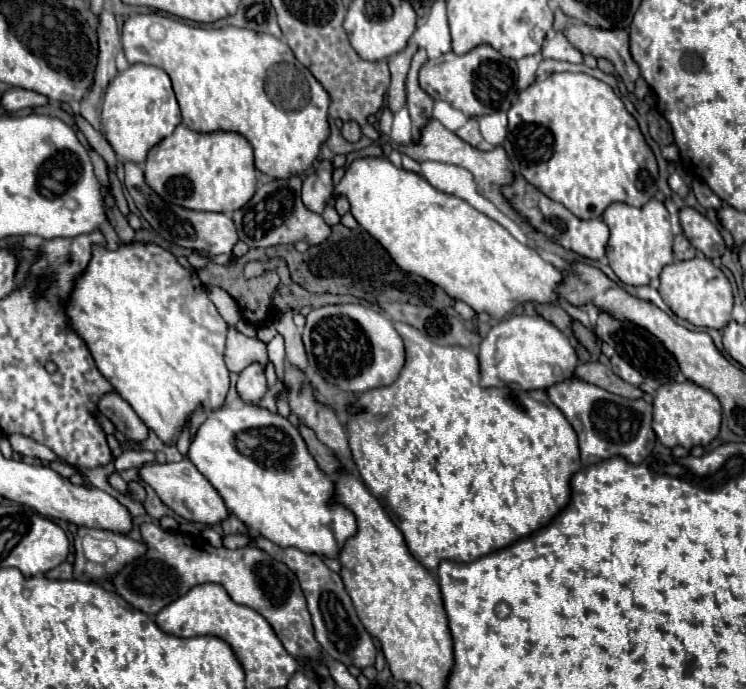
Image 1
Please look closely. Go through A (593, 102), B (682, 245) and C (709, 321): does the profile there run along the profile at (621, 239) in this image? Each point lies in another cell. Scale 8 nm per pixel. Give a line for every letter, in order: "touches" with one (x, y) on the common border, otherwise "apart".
A: touches (626, 203)
B: touches (672, 247)
C: touches (663, 268)

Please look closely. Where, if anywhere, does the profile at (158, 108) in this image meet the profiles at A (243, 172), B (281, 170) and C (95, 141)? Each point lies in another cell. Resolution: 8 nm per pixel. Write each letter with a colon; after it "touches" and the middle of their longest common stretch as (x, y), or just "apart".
A: touches (159, 142)
B: touches (170, 82)
C: touches (110, 145)

